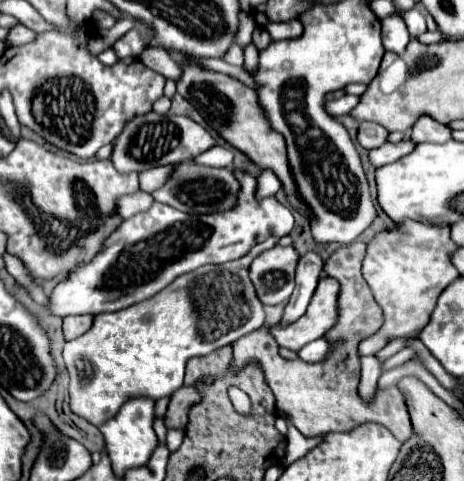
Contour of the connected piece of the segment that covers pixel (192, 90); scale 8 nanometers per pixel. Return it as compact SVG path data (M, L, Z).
M183 66L183 76L177 82L177 92L185 100L189 100L197 108L197 112L205 116L205 120L209 120L211 128L215 128L221 138L225 138L233 148L243 152L257 168L273 170L283 184L289 204L295 210L299 210L305 218L311 216L311 210L309 210L307 202L301 198L297 182L293 178L293 170L287 160L285 138L283 138L283 134L273 130L273 126L269 126L269 122L261 110L261 104L257 102L257 92L253 88L241 84L237 78L231 78L227 74L199 70L197 66Z

